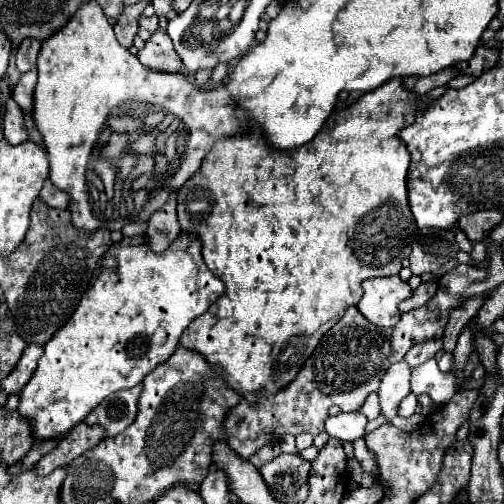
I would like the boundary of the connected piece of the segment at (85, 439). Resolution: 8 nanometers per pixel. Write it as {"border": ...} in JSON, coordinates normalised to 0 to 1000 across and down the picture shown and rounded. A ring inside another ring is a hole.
{"border":[[[157,839],[153,847],[145,847],[145,855],[137,855],[137,863],[129,871],[121,871],[113,879],[113,887],[105,887],[69,923],[69,931],[77,942],[97,942],[113,927],[137,923],[149,907],[157,907],[173,891],[188,887],[204,871],[208,871],[208,855],[200,855],[200,847],[173,847],[173,839]]]}

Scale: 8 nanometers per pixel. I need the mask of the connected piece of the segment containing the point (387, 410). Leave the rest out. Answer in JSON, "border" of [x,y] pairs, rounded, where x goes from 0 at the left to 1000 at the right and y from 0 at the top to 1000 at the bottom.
{"border":[[[792,716],[772,724],[764,744],[756,748],[756,768],[752,768],[756,819],[772,835],[788,823],[800,788],[812,784],[812,744],[815,744],[815,728],[804,716]]]}

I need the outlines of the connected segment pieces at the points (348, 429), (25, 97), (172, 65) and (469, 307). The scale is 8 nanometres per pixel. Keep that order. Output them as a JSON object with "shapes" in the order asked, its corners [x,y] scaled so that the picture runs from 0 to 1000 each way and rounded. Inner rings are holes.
{"shapes":[[[[712,815],[700,819],[673,819],[665,827],[645,831],[645,855],[653,867],[677,871],[677,875],[704,875],[724,863],[728,827]]],[[[62,137],[42,149],[34,169],[26,173],[26,196],[50,224],[65,224],[65,181],[73,165],[73,137]]],[[[308,62],[300,69],[288,93],[272,105],[272,117],[284,125],[284,133],[296,133],[300,141],[351,145],[359,137],[359,117],[347,105],[335,69],[323,62]]],[[[954,585],[954,593],[931,593],[931,601],[923,601],[923,609],[907,609],[907,617],[895,617],[895,629],[891,629],[891,645],[887,645],[887,657],[879,665],[883,673],[883,685],[879,685],[879,696],[899,696],[903,685],[907,685],[907,669],[915,661],[915,653],[931,641],[931,633],[938,633],[954,605],[962,601],[970,585]]]]}

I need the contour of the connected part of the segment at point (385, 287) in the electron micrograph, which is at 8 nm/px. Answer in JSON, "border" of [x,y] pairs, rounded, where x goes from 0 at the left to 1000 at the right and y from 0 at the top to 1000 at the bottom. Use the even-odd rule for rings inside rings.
{"border":[[[792,546],[728,554],[708,613],[748,649],[780,649],[792,633],[792,601],[815,589],[815,569]]]}

